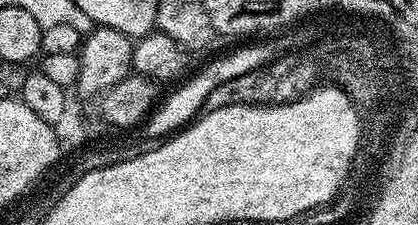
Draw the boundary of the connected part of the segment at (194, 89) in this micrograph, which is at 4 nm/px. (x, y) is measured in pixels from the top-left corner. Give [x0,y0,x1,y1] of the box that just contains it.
[143,34,296,139]

